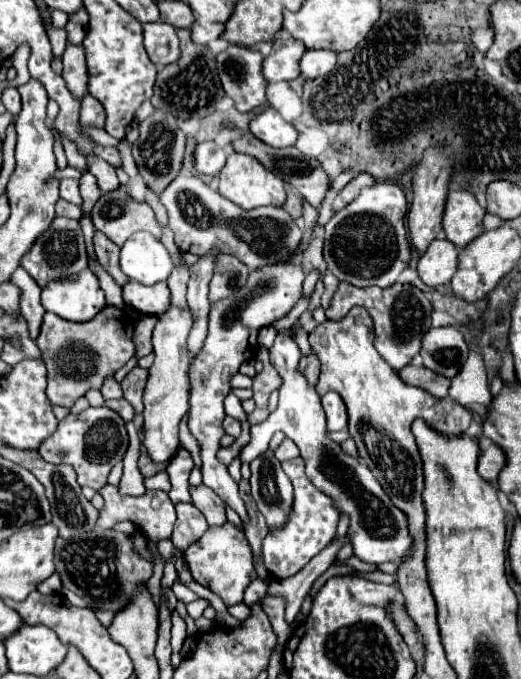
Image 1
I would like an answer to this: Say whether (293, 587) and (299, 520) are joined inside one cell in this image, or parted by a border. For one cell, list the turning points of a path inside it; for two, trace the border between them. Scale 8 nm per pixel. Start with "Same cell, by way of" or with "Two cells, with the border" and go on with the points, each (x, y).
Two cells, with the border (272, 578), (288, 579), (293, 577), (315, 555), (318, 555), (336, 538)

